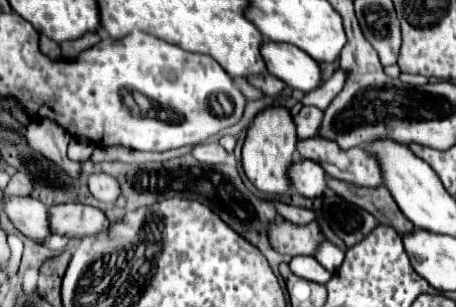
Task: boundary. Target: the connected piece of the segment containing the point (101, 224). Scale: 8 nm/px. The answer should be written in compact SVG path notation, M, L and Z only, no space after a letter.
M64 203L48 207L50 231L62 237L86 237L90 233L100 233L110 225L106 215L90 205Z

